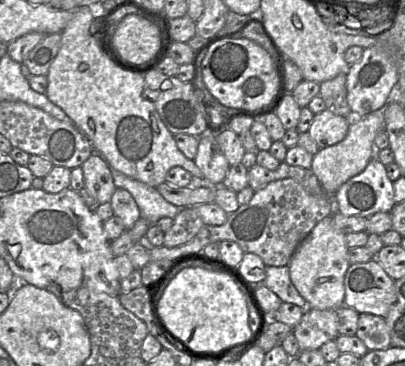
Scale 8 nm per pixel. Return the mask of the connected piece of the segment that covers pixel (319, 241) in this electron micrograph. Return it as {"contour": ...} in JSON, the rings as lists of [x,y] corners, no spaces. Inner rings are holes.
{"contour":[[[332,215],[323,218],[297,246],[290,262],[290,279],[308,308],[337,310],[344,305],[344,277],[350,266],[346,235],[333,224]]]}

